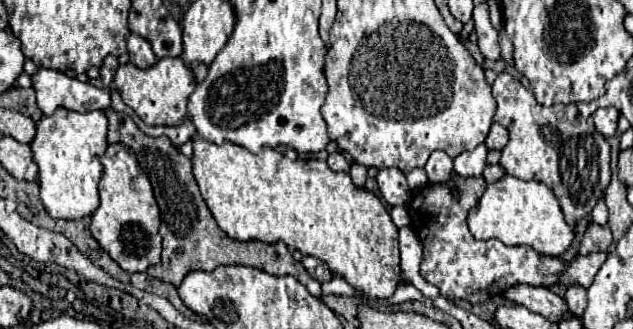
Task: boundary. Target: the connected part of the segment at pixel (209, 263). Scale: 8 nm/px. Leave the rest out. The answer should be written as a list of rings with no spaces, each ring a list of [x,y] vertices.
[[[106,109],[104,113],[108,117],[108,143],[124,143],[136,153],[142,171],[150,177],[156,201],[160,205],[160,213],[162,213],[160,235],[162,235],[162,241],[164,241],[162,263],[148,267],[148,275],[178,287],[190,271],[196,271],[196,269],[214,271],[220,265],[236,263],[236,265],[250,265],[250,267],[262,269],[262,271],[276,275],[276,277],[292,275],[314,297],[322,295],[320,283],[306,273],[302,263],[292,257],[292,253],[288,251],[288,247],[282,241],[278,241],[276,245],[262,243],[262,241],[236,241],[236,239],[230,239],[216,225],[208,205],[204,203],[204,199],[200,195],[196,179],[192,175],[192,161],[188,157],[184,157],[170,143],[170,139],[166,135],[148,137],[138,129],[138,125],[128,115],[118,113],[114,109]]]

